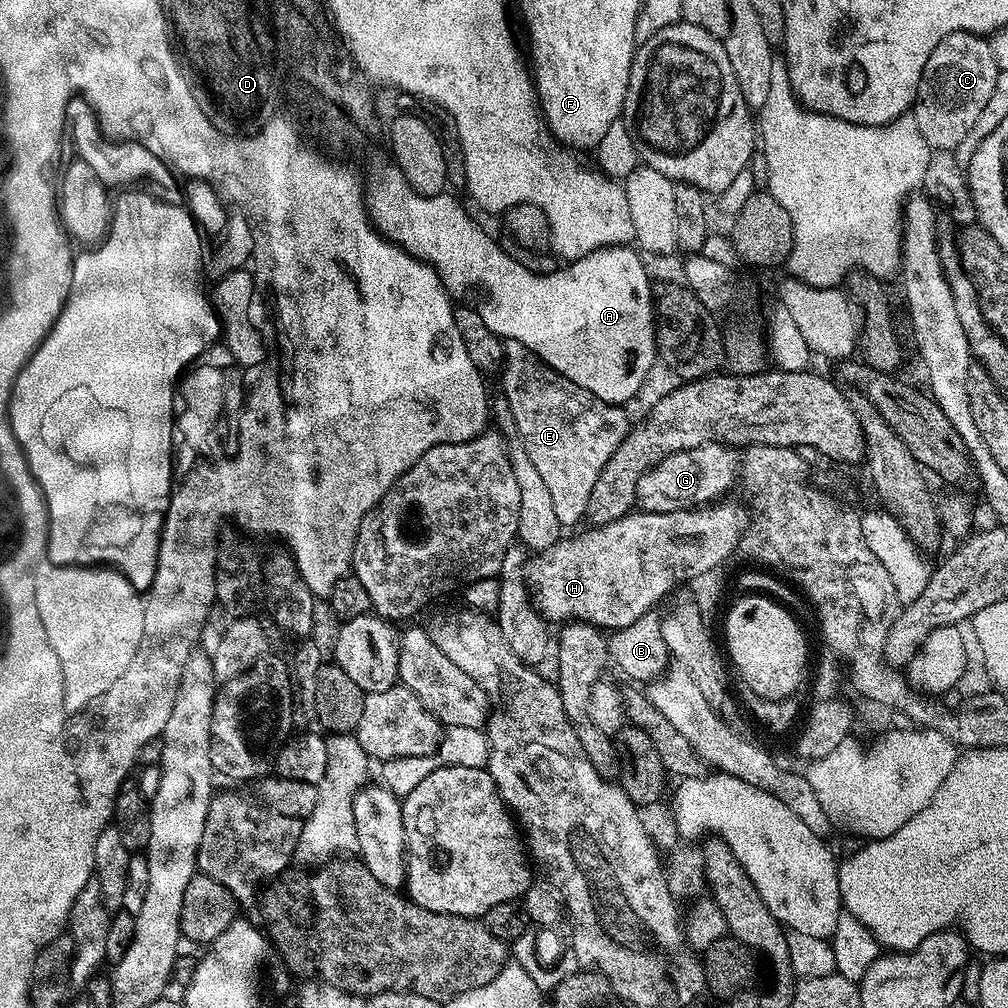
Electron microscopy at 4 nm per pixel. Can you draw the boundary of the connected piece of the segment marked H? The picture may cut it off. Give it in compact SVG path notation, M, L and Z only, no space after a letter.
M727 500L695 510L687 508L666 514L633 510L614 522L589 527L589 532L581 536L572 536L569 540L561 538L544 552L536 552L526 564L536 609L549 622L583 622L594 624L601 630L625 628L630 626L630 622L638 622L638 618L649 615L655 609L652 607L679 580L680 583L686 582L695 572L711 568L720 560L728 564L737 555L740 540L750 523L750 512L745 505L744 509L742 505Z

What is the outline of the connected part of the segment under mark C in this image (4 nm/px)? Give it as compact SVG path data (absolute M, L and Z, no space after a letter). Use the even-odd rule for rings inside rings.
M955 32L946 34L946 38L934 46L934 54L930 54L922 70L914 105L918 130L922 130L922 138L926 138L932 149L937 153L951 153L962 138L970 134L978 114L982 114L986 102L990 102L990 94L994 94L994 82L999 73L992 45L983 36Z

